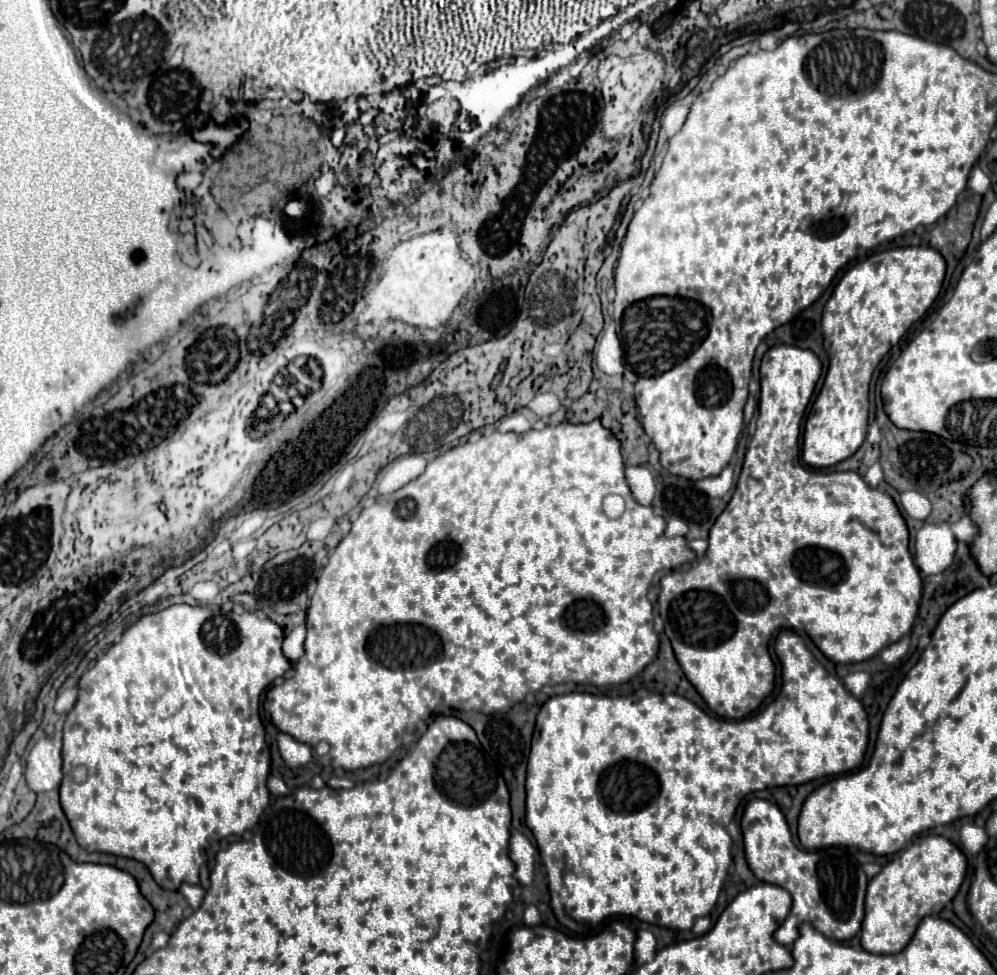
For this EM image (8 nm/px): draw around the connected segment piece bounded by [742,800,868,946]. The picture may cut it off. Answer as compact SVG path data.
M752 800L742 816L742 834L746 860L756 878L786 888L792 894L792 910L776 930L776 940L792 946L800 936L802 924L812 924L830 940L846 942L860 932L864 920L864 894L868 878L862 866L846 848L826 848L804 852L792 842L786 818L774 802Z

